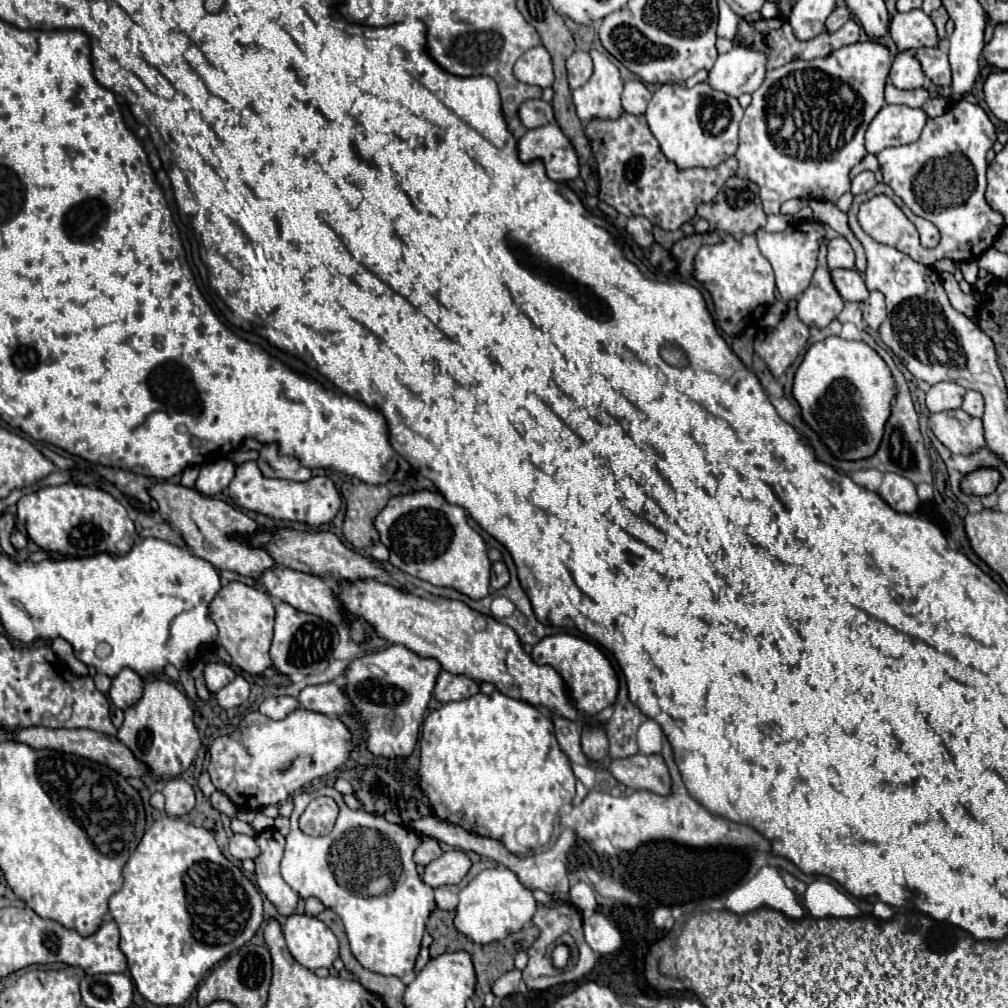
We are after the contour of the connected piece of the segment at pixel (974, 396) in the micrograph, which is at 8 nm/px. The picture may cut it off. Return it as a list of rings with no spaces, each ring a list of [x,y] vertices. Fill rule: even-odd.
[[[966,390],[962,410],[964,410],[966,414],[970,414],[970,416],[980,418],[980,416],[984,414],[984,400],[982,400],[980,392],[976,392],[976,390]]]

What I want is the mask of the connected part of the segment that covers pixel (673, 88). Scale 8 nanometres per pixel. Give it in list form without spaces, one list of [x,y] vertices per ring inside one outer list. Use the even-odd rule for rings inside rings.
[[[706,82],[694,88],[684,88],[680,84],[662,84],[646,110],[646,120],[656,136],[664,156],[678,166],[678,170],[688,168],[716,168],[726,158],[734,156],[738,150],[738,124],[742,120],[742,108],[736,98],[716,92]]]

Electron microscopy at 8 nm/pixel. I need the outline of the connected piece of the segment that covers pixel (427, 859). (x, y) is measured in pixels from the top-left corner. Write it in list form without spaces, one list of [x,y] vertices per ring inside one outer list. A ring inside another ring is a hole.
[[[424,838],[424,842],[414,852],[414,862],[420,866],[428,866],[432,860],[436,860],[442,854],[440,844],[434,838]]]

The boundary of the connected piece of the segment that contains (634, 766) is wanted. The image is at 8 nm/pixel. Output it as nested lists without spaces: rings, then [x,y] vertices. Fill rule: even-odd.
[[[636,754],[626,760],[608,760],[608,766],[614,778],[630,788],[648,790],[660,796],[672,794],[672,778],[660,754]]]

